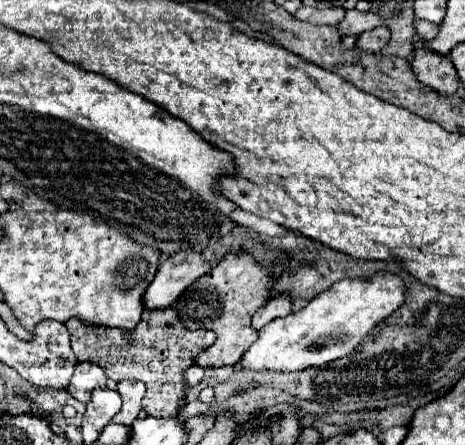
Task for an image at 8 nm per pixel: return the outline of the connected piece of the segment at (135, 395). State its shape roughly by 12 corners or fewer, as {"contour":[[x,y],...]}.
{"contour":[[121,380],[123,408],[113,422],[131,426],[141,410],[145,384]]}

